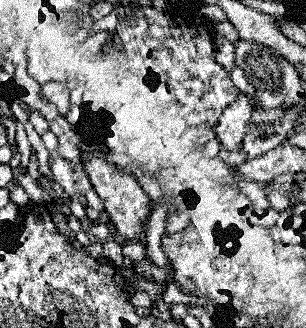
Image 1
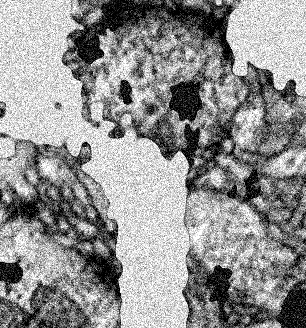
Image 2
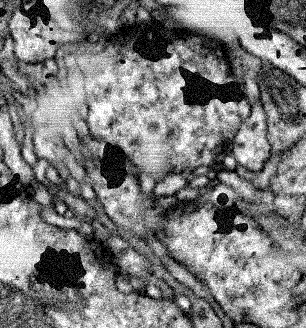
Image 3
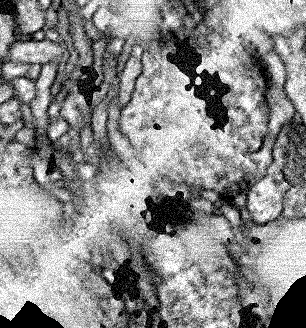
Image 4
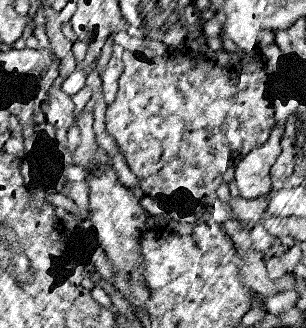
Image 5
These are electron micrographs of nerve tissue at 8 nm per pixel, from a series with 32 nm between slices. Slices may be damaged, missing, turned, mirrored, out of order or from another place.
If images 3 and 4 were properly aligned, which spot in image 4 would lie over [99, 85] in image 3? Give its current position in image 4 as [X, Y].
[150, 87]

